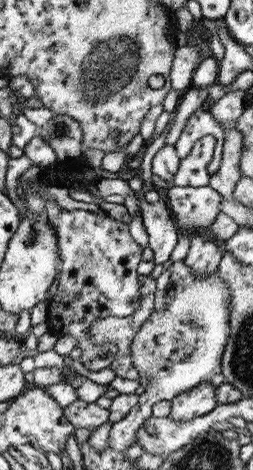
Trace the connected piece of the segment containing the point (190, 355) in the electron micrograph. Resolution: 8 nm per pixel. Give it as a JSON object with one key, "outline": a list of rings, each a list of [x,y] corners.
{"outline":[[[183,260],[174,262],[155,281],[157,289],[154,310],[134,336],[131,346],[132,362],[140,373],[140,385],[144,386],[146,391],[139,396],[136,406],[133,406],[122,420],[114,423],[108,439],[108,447],[120,452],[125,452],[135,443],[138,429],[152,416],[152,407],[157,402],[171,401],[179,394],[202,383],[212,383],[218,387],[227,382],[221,367],[225,344],[230,337],[231,298],[227,282],[223,281],[218,272],[197,277]]]}

